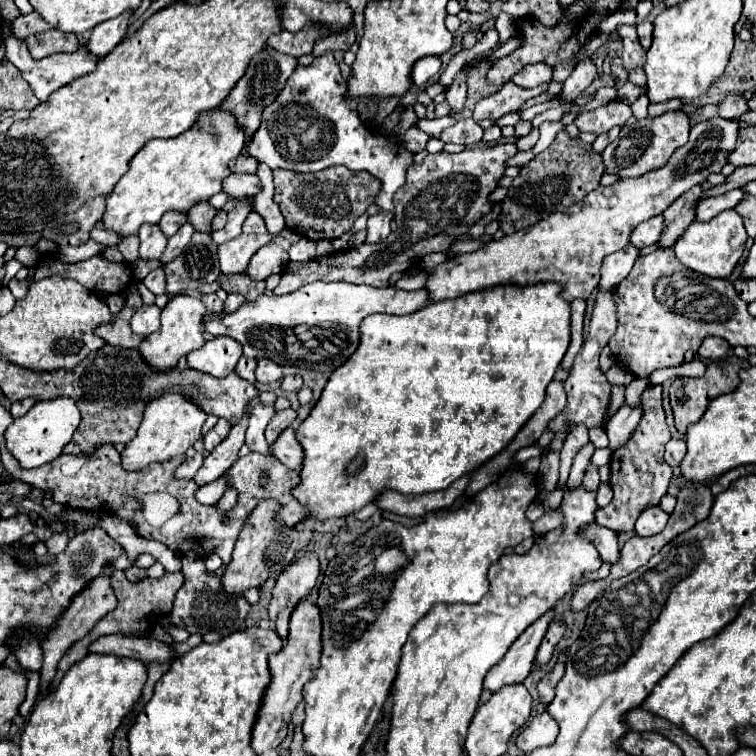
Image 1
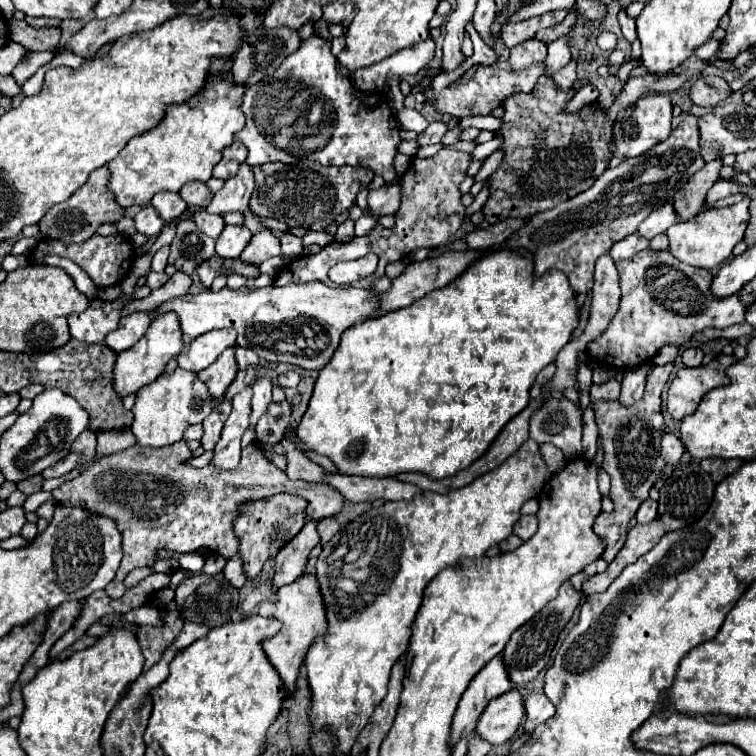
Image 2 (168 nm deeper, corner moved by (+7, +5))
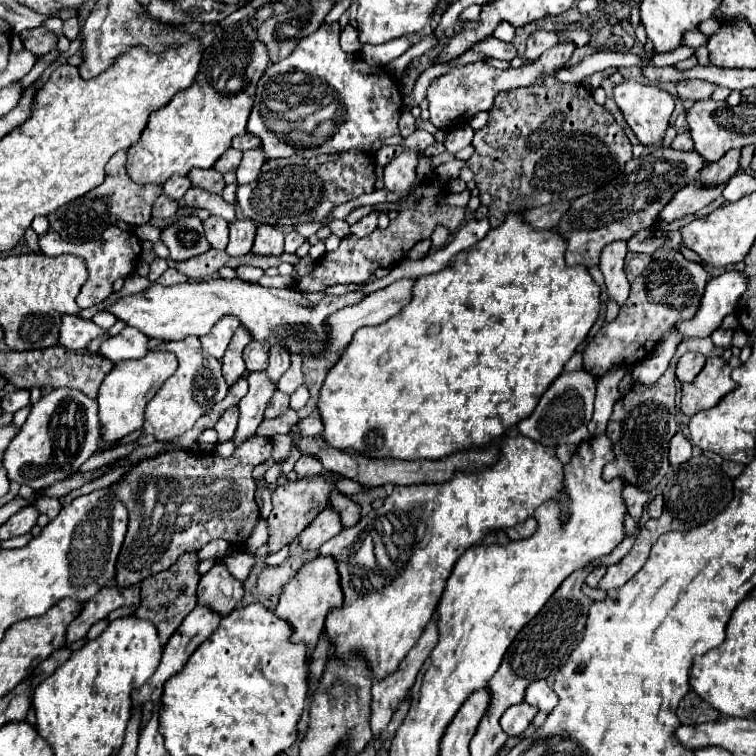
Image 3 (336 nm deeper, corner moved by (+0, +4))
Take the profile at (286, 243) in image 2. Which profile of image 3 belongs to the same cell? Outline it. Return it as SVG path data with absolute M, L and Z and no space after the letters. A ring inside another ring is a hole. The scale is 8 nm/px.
M289 231L287 235L285 235L285 251L289 251L289 253L295 253L301 245L303 245L303 237L299 235L299 233L295 233L295 231Z

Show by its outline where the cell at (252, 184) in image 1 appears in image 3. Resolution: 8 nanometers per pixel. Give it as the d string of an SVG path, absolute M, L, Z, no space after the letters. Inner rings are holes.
M229 149L229 151L223 153L223 157L215 163L215 169L217 169L219 173L227 173L227 171L235 173L235 169L239 167L239 161L241 161L241 153L235 151L235 149Z

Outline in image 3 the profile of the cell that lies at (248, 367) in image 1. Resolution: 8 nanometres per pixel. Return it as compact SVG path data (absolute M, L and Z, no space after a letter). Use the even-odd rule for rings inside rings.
M251 341L243 349L243 361L247 365L247 371L263 371L267 367L269 357L269 343L267 341Z

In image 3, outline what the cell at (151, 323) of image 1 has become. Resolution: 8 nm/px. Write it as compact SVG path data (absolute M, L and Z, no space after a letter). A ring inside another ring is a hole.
M125 327L121 333L105 339L99 351L113 363L125 359L141 359L149 351L149 337L145 333L139 333L139 329Z

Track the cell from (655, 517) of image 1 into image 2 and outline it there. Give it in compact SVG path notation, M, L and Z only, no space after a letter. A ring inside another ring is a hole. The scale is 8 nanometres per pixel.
M644 500L642 502L642 506L638 508L638 512L636 512L636 520L640 522L640 524L646 524L646 522L652 522L654 518L656 518L656 502L654 500Z

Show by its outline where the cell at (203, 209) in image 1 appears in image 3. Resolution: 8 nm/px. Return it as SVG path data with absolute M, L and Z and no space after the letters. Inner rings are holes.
M193 169L189 173L189 179L191 179L193 187L207 189L209 193L215 193L215 195L221 195L225 189L225 181L223 181L221 173L215 169Z

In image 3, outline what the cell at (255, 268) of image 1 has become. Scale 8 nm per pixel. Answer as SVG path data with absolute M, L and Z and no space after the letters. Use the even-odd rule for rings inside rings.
M259 225L253 243L253 253L279 257L283 253L283 231L273 225Z

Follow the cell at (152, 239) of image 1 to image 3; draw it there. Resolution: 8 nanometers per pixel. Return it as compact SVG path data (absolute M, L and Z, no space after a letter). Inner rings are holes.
M159 195L159 199L157 199L155 205L153 205L153 213L151 213L151 215L157 217L157 219L169 219L169 217L175 215L177 207L179 207L177 201L171 201L169 197Z

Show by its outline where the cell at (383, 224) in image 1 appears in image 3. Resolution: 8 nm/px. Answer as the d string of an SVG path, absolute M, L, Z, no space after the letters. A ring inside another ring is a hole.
M409 149L405 153L401 153L399 157L395 157L387 167L385 167L385 189L393 191L397 195L403 195L411 189L411 185L415 183L417 175L415 175L415 167L417 167L417 151Z

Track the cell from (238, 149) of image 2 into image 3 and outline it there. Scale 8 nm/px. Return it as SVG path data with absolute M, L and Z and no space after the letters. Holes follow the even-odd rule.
M245 133L245 135L241 135L241 137L235 137L235 141L233 141L233 149L237 149L237 151L249 151L249 149L257 149L261 145L261 139L259 137L255 137L255 135L251 135L251 133Z

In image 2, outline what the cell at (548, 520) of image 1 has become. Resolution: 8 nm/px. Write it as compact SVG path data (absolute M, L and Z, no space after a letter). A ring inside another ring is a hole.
M520 516L520 520L514 524L514 534L522 540L528 540L534 536L536 528L538 528L536 516Z

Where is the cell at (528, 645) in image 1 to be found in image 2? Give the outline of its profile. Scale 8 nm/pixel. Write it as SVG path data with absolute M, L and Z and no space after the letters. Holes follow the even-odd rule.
M500 656L492 658L484 670L480 670L472 684L466 688L456 716L452 720L452 732L450 732L450 740L448 746L450 750L454 750L454 746L458 744L458 740L466 734L474 734L476 732L476 722L480 718L480 714L484 712L484 708L488 706L490 700L498 698L500 694L508 692L512 686L508 684L508 676L504 676L504 668L500 668Z

